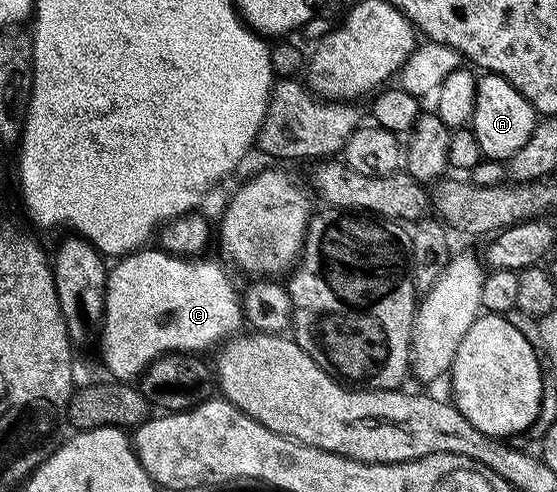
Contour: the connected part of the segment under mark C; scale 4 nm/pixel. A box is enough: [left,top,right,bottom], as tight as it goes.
[97,249,245,380]

